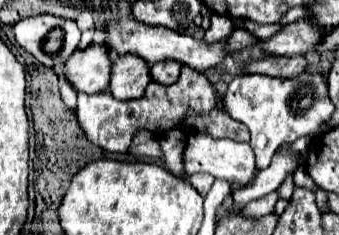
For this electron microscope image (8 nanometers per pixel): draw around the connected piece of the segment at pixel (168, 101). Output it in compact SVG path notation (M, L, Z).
M183 66L177 84L163 86L163 84L151 82L147 92L135 100L117 100L115 96L111 96L111 92L97 92L97 94L79 92L77 120L93 144L97 144L109 152L127 152L135 130L147 128L159 136L169 128L183 130L181 120L183 120L189 106L195 112L207 112L217 102L219 102L217 88L207 80L207 76L189 68L189 66Z

